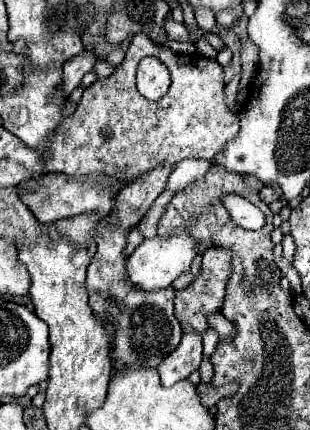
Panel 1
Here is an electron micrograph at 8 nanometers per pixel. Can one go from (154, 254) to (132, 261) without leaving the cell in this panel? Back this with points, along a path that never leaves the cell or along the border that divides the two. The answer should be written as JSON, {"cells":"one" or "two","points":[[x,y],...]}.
{"cells":"one","points":[[142,251]]}

